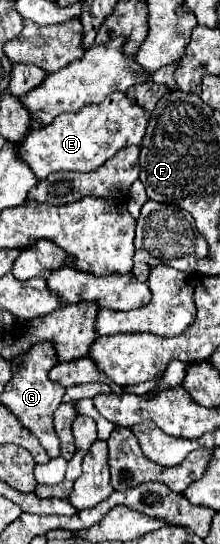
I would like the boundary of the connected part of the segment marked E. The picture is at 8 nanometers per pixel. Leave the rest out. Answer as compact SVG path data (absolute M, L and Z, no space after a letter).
M112 93L100 105L82 107L78 113L66 113L46 127L36 127L20 145L20 157L32 171L46 179L54 171L92 171L104 165L122 147L140 145L146 131L146 111L134 105L126 93Z

